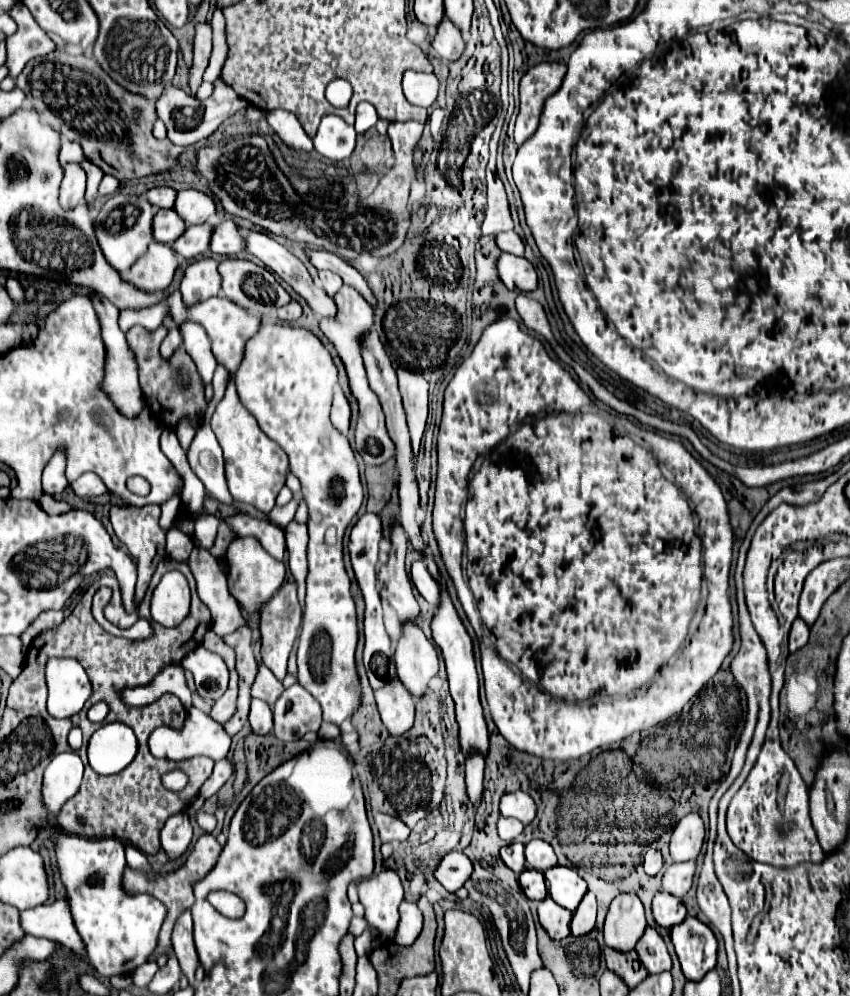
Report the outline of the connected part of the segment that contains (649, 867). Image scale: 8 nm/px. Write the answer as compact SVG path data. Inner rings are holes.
M656 848L648 850L646 856L644 856L644 872L648 876L656 876L660 872L660 868L662 868L662 854L660 854L660 850L656 850Z

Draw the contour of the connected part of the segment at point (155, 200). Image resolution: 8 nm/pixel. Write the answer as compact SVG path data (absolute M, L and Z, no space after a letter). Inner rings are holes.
M168 186L152 188L152 190L146 192L148 202L150 202L152 206L156 206L156 208L172 208L174 196L176 196L176 190L174 190L174 188L168 188Z

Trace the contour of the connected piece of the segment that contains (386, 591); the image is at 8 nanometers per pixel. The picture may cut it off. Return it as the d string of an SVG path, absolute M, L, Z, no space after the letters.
M394 522L392 530L390 530L388 562L380 566L378 580L380 580L380 594L396 610L400 622L412 620L420 614L420 606L412 594L412 584L410 584L406 568L404 568L406 552L408 552L406 534L402 530L402 524Z

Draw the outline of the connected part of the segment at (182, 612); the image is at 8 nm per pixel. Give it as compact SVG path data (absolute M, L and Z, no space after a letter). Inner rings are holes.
M172 570L166 573L152 596L152 620L167 628L179 625L189 613L191 592L185 576Z

